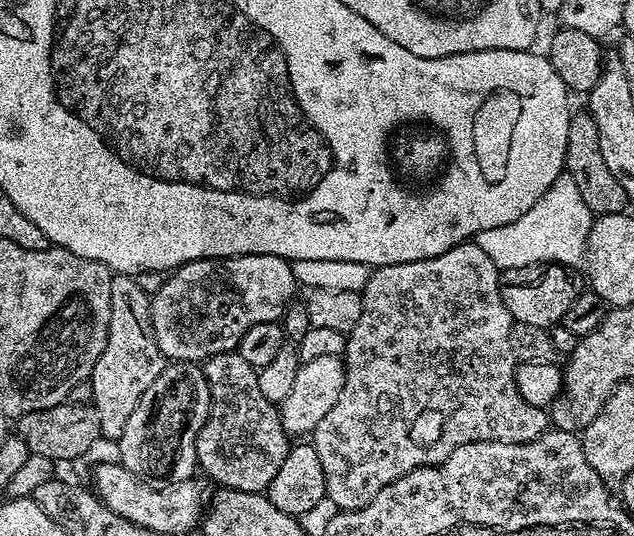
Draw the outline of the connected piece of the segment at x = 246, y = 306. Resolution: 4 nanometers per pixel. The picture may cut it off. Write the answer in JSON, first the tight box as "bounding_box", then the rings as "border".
{"bounding_box":[150,256,300,362],"border":[[[226,256],[222,260],[193,260],[173,269],[163,280],[166,281],[158,289],[153,289],[150,298],[150,313],[152,314],[152,330],[156,334],[156,346],[160,346],[162,355],[170,362],[205,362],[216,354],[235,351],[240,338],[244,338],[244,333],[252,326],[257,326],[260,322],[281,321],[286,308],[295,299],[294,291],[299,291],[300,288],[298,280],[294,277],[293,263],[279,256]]]}

